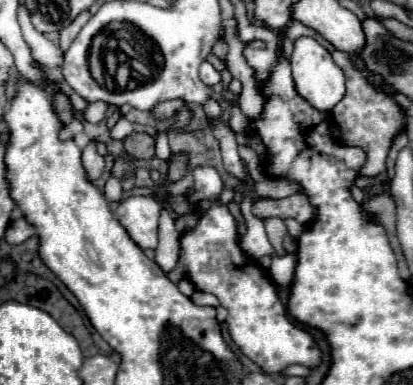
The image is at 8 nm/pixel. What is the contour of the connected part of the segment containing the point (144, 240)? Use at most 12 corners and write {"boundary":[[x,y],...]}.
{"boundary":[[133,196],[115,218],[139,248],[157,248],[161,204]]}

